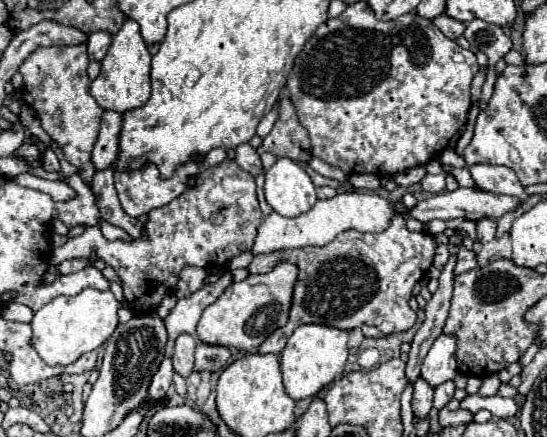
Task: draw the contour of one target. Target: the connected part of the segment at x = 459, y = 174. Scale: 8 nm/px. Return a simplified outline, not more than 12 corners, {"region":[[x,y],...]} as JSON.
{"region":[[450,168],[444,172],[454,172],[460,186],[474,186],[474,180],[468,168]]}

